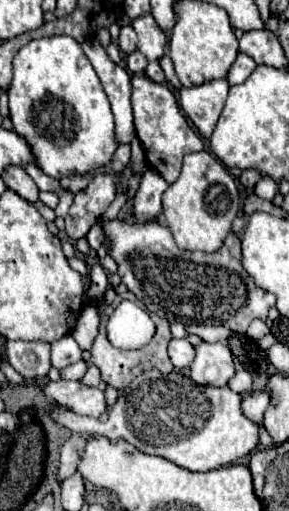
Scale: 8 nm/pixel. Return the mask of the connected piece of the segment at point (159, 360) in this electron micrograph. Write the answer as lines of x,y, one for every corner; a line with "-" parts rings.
151,315
151,319
153,319
155,325
157,325
157,333
155,333
153,341
151,341
149,345
145,345
143,349
139,349
139,351
115,349
115,347
107,341
107,333
103,333
103,321
101,321
101,325
99,325
99,335
97,335
97,339
95,339
93,347
91,347
91,359
89,359
89,361
91,361
95,367
99,367
101,379
103,379
107,385
111,385
111,387
123,391
137,375
141,375
141,373
145,373
145,371
149,371
149,369
159,369
159,371
165,373
165,375
173,371
171,359
169,359
169,355
167,355
167,345
169,345
169,341
173,339
173,335
171,335
171,331
169,331
169,323
167,323
165,319
159,319
157,315

